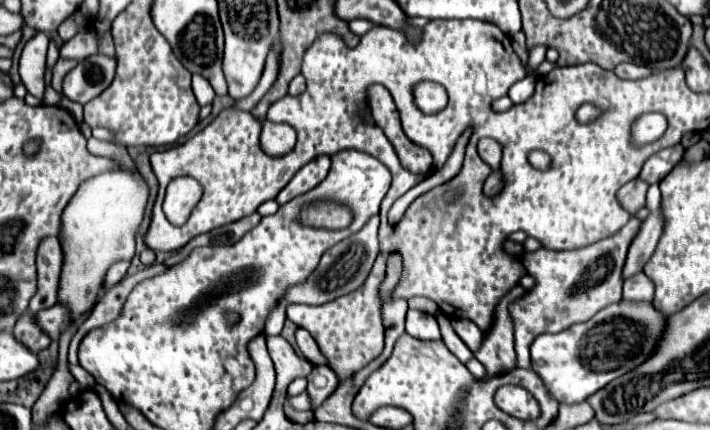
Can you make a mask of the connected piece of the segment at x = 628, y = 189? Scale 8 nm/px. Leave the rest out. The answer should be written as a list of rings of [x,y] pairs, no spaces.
[[[635,178],[635,180],[627,182],[627,184],[619,190],[619,194],[617,194],[619,204],[621,204],[631,216],[635,216],[635,212],[645,206],[645,192],[647,192],[647,188],[649,188],[649,184],[643,182],[641,178]]]

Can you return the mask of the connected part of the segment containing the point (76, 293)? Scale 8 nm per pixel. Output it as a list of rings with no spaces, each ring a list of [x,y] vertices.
[[[115,166],[115,170],[93,176],[79,186],[79,192],[63,210],[63,232],[59,242],[63,248],[63,276],[59,286],[59,304],[71,304],[71,320],[93,310],[103,292],[105,274],[111,264],[131,260],[135,254],[135,236],[145,216],[149,186],[137,172]]]

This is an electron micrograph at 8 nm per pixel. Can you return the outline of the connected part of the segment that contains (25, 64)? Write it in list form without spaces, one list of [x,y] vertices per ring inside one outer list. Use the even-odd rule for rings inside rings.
[[[37,32],[37,36],[25,44],[21,60],[19,60],[21,80],[27,92],[39,100],[43,100],[43,92],[45,92],[43,76],[45,76],[47,44],[49,44],[49,36],[45,32]]]

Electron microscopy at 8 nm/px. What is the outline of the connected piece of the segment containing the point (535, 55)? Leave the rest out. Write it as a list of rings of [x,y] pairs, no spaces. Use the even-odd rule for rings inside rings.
[[[537,46],[529,52],[529,60],[527,60],[527,68],[529,70],[535,70],[541,62],[545,60],[545,48],[543,46]]]

